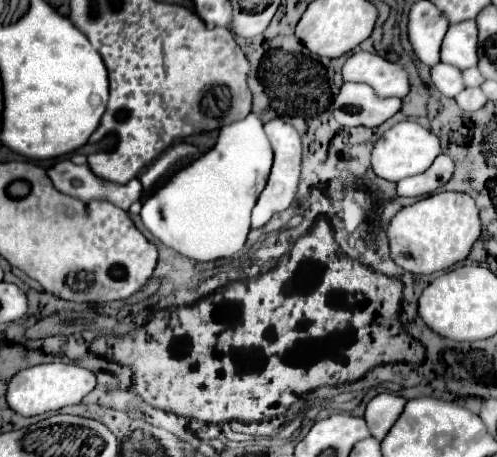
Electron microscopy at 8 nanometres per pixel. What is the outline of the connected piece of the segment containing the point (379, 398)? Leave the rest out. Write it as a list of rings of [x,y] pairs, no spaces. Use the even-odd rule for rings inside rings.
[[[381,392],[367,404],[365,422],[367,422],[373,438],[377,438],[377,440],[385,438],[385,434],[391,430],[391,426],[403,412],[405,402],[407,400],[403,396],[397,396],[393,392]]]

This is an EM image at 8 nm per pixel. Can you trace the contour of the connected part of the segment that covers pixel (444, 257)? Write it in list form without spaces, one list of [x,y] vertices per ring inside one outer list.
[[[439,192],[439,194],[431,194],[427,198],[421,198],[411,206],[403,206],[391,218],[391,222],[387,226],[391,260],[399,268],[403,268],[407,272],[415,272],[415,274],[433,274],[433,272],[453,266],[453,254],[469,254],[469,250],[471,250],[473,242],[479,238],[479,234],[481,234],[479,210],[477,210],[473,198],[463,192]]]

